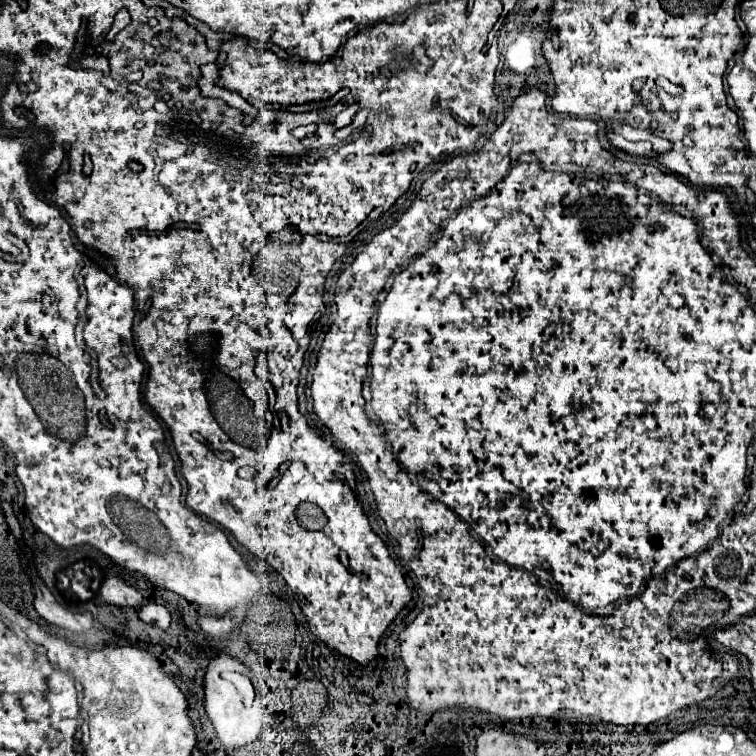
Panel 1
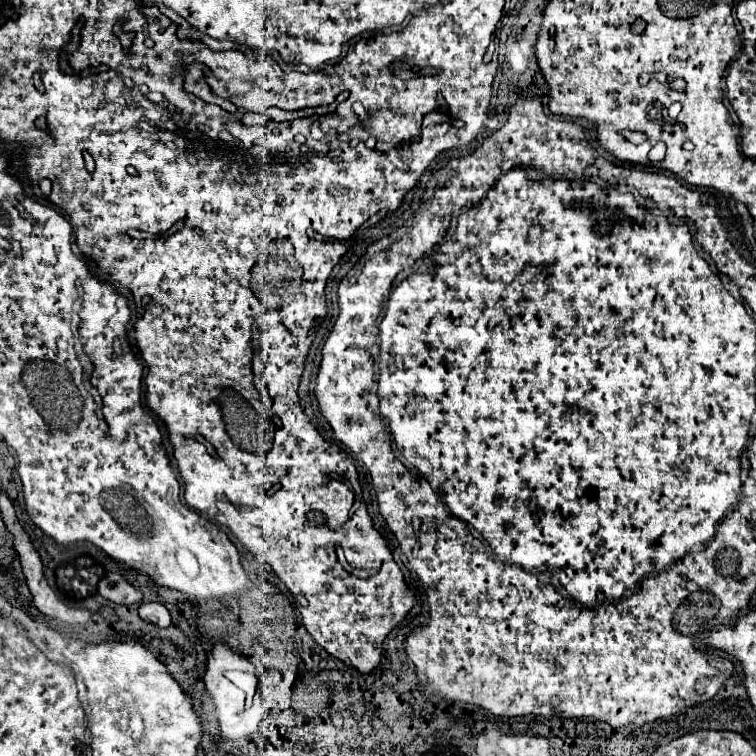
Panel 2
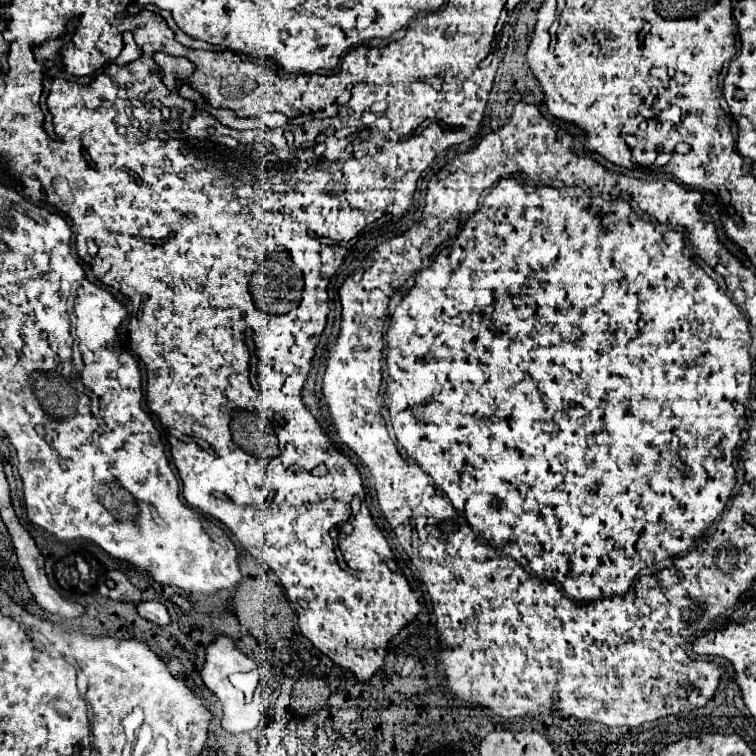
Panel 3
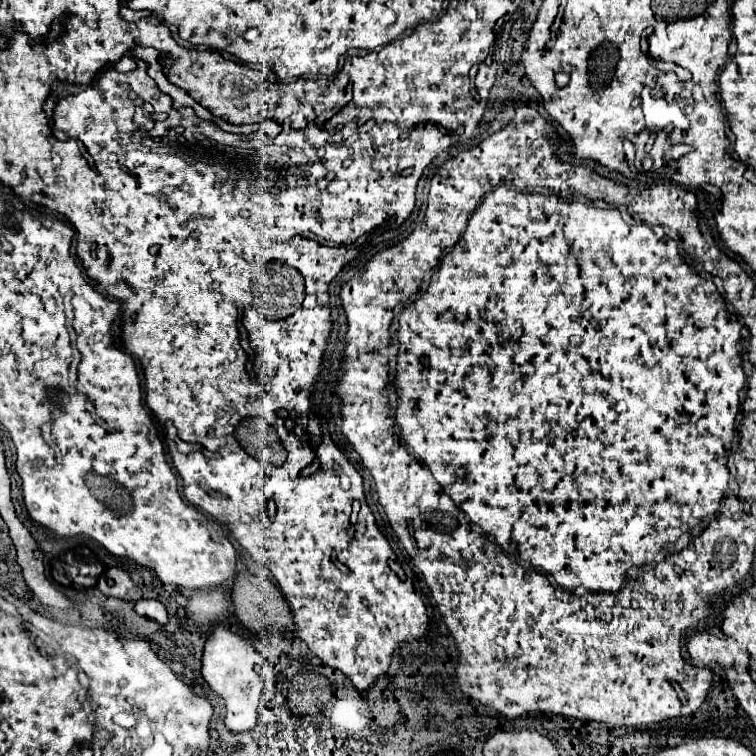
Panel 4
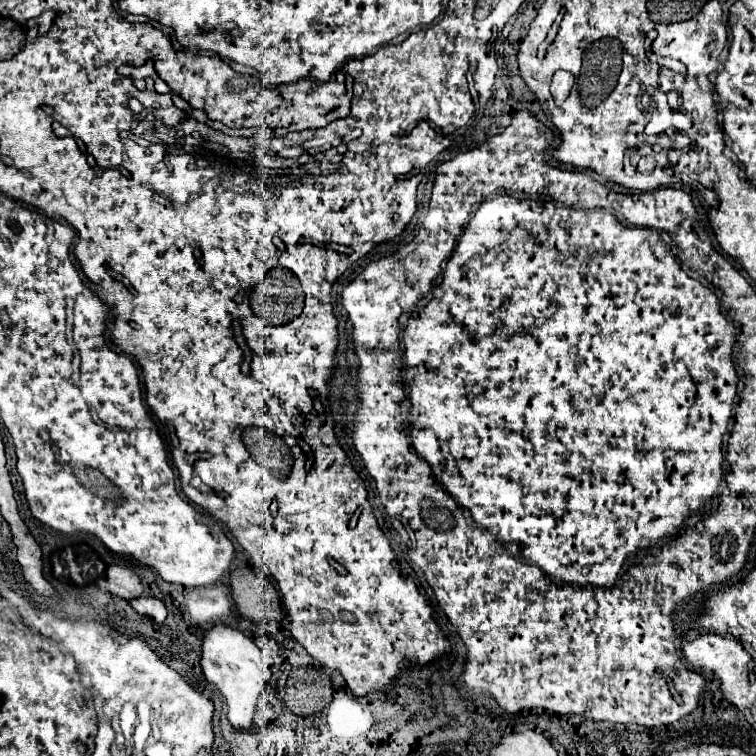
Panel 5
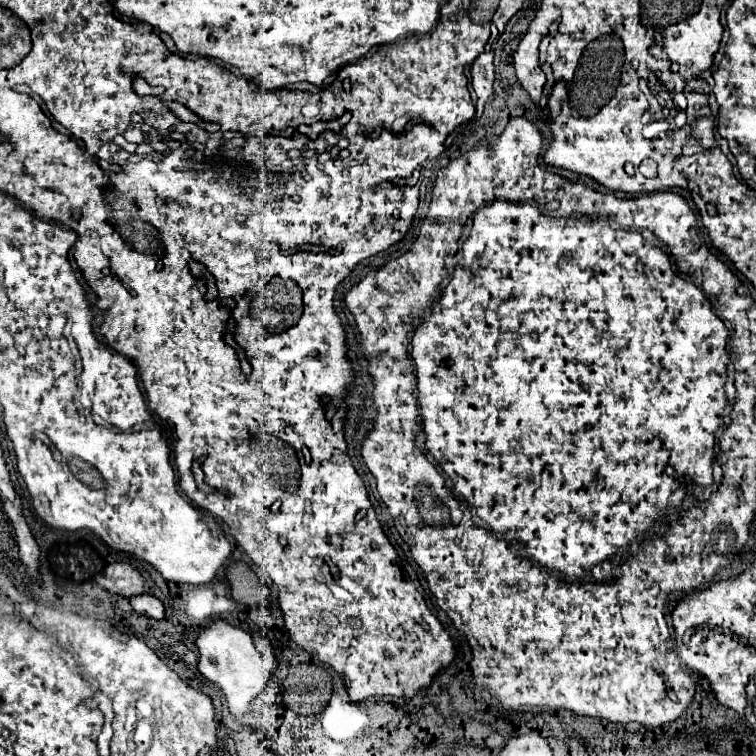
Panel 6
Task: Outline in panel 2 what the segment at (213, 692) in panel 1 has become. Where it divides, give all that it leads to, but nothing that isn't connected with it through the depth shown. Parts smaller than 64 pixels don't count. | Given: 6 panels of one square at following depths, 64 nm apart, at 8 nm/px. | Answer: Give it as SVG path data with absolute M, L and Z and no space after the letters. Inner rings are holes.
M216 644L212 654L208 656L206 674L204 674L204 684L206 684L208 694L214 700L216 718L218 718L218 724L220 724L222 738L226 738L226 740L244 740L244 738L250 738L252 734L258 732L258 726L260 726L266 710L262 706L256 706L256 704L254 704L254 708L246 708L246 700L244 700L246 694L240 688L236 688L228 678L224 678L226 670L250 670L250 672L254 672L254 666L248 660L232 654L228 646Z

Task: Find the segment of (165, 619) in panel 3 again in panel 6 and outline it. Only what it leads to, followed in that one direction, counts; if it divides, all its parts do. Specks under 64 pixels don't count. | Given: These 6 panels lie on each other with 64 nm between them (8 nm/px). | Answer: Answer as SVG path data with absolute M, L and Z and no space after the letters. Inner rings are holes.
M142 594L142 596L134 596L130 598L130 604L132 608L138 612L138 614L144 614L144 616L150 616L154 620L162 620L164 618L164 606L158 598L154 596L148 596L148 594Z

